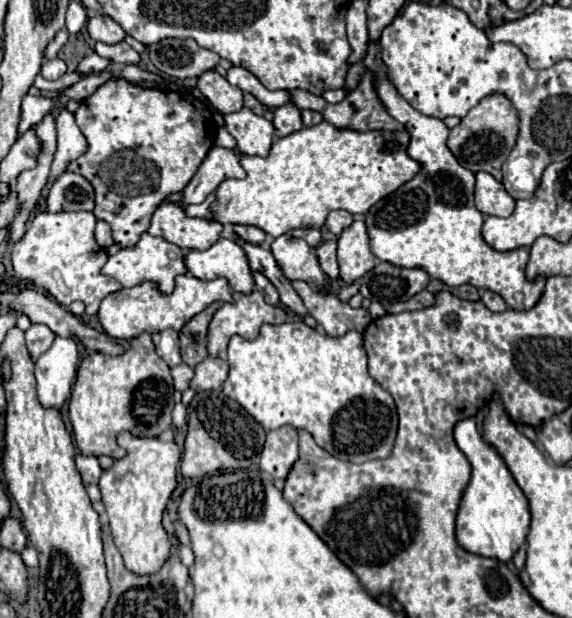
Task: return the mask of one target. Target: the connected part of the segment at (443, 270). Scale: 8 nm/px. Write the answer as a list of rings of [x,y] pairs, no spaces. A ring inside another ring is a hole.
[[[370,41],[368,43],[368,51],[362,59],[362,65],[372,71],[374,75],[374,89],[378,93],[378,99],[382,101],[382,105],[386,107],[386,111],[398,121],[402,123],[408,133],[410,133],[410,143],[408,143],[408,155],[412,159],[416,159],[422,165],[422,171],[406,185],[402,185],[400,189],[396,189],[392,193],[392,201],[390,195],[382,201],[378,201],[364,217],[366,227],[368,227],[368,235],[370,235],[370,247],[372,253],[382,259],[382,261],[390,261],[392,265],[398,267],[418,267],[424,269],[430,279],[440,279],[446,285],[462,285],[462,283],[470,283],[476,289],[490,289],[494,293],[498,293],[506,305],[510,309],[530,309],[534,307],[534,303],[538,301],[538,297],[544,291],[544,277],[538,275],[534,281],[526,279],[526,263],[528,263],[528,249],[526,247],[518,247],[512,251],[496,251],[492,249],[484,239],[482,239],[482,213],[476,209],[474,205],[474,183],[476,177],[472,171],[464,169],[456,157],[452,155],[452,151],[446,145],[448,133],[450,129],[444,125],[442,119],[438,117],[428,117],[418,113],[416,109],[410,107],[410,103],[406,99],[400,97],[400,93],[396,91],[396,87],[390,83],[388,79],[388,69],[382,61],[382,47],[378,41]]]

